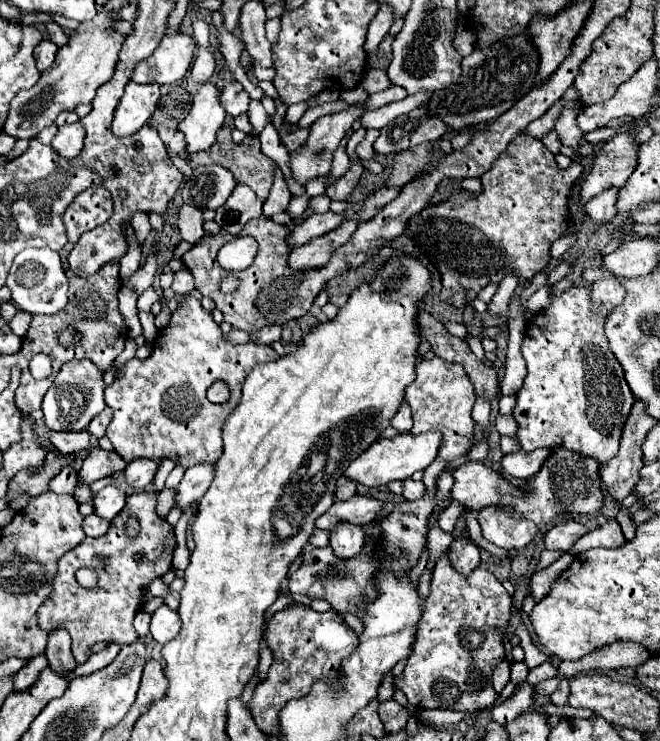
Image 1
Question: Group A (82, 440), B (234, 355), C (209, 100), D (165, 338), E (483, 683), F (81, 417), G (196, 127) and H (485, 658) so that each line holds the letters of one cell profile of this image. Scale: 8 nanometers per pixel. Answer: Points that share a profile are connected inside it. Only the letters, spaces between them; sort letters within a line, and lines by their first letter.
A
B D
C G
E H
F

